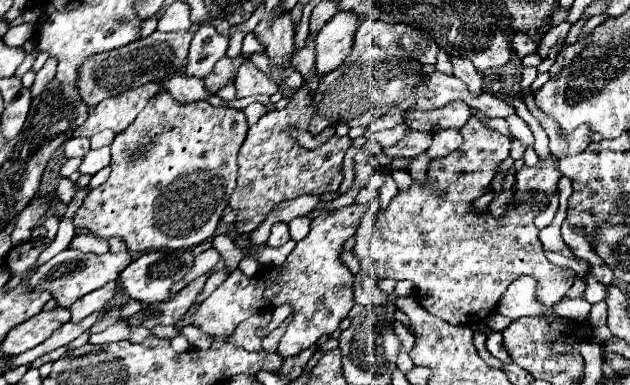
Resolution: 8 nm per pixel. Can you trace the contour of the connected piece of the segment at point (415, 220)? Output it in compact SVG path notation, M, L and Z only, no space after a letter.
M470 117L460 133L464 137L460 149L452 151L448 157L432 159L428 165L428 183L436 189L444 189L444 197L438 199L430 191L422 191L420 187L412 185L408 191L400 191L386 211L378 213L370 241L370 257L374 261L376 275L380 279L412 281L418 291L418 303L430 315L436 315L450 325L472 325L472 321L484 321L484 317L496 309L496 303L504 295L506 287L520 275L536 277L536 295L540 297L540 303L552 305L552 301L564 297L566 291L572 287L574 271L560 269L547 260L538 238L539 229L534 227L532 217L520 217L516 211L512 211L510 215L502 215L496 219L492 215L480 215L470 209L470 201L480 197L482 189L490 185L496 165L508 157L510 139L484 125L478 117Z

